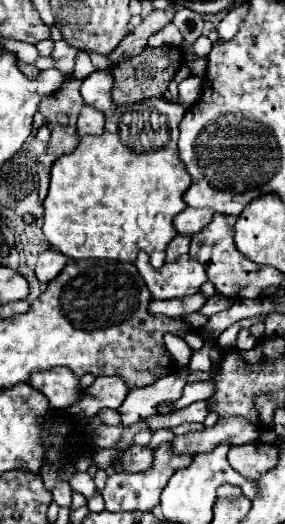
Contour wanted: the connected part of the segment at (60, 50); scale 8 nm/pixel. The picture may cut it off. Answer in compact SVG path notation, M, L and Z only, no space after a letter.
M55 41L55 49L53 49L53 59L55 59L55 67L63 73L63 75L71 75L73 73L73 65L75 65L75 57L79 55L79 51L75 47L69 47L69 43Z

